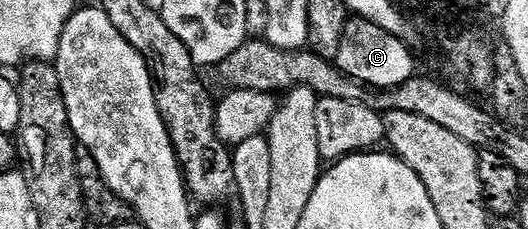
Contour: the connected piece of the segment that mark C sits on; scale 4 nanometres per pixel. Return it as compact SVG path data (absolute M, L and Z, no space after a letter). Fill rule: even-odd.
M351 18L340 41L340 53L336 66L348 77L370 89L389 89L404 85L404 81L415 78L414 55L402 44L399 36L380 29L367 19Z

